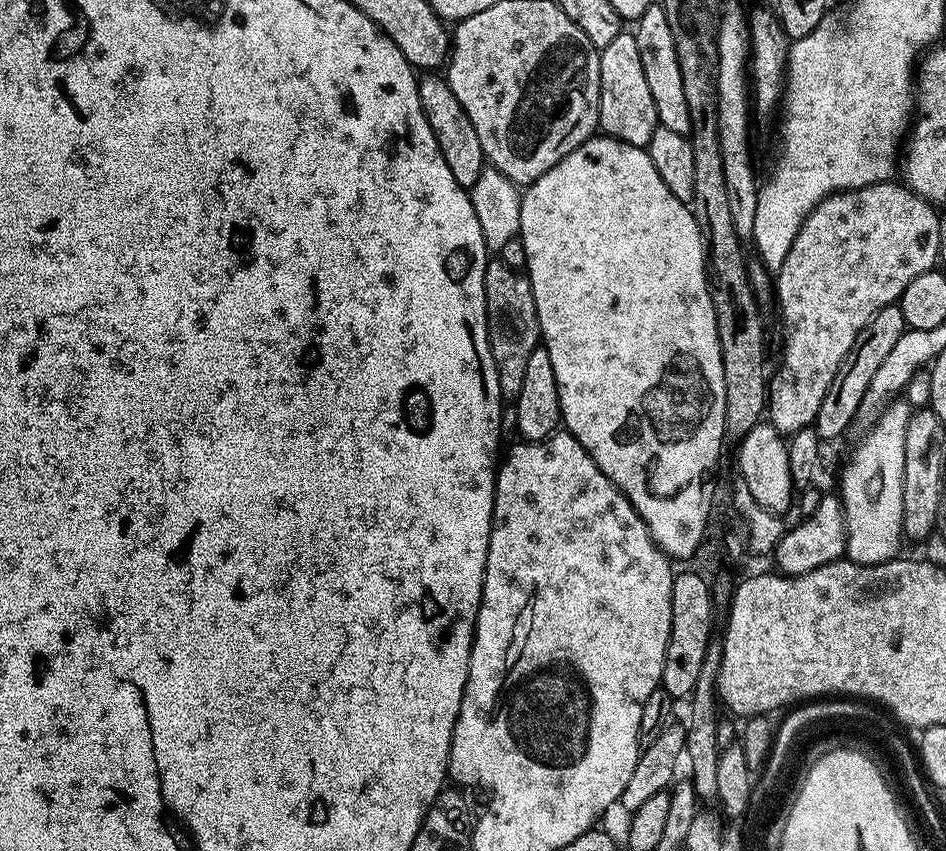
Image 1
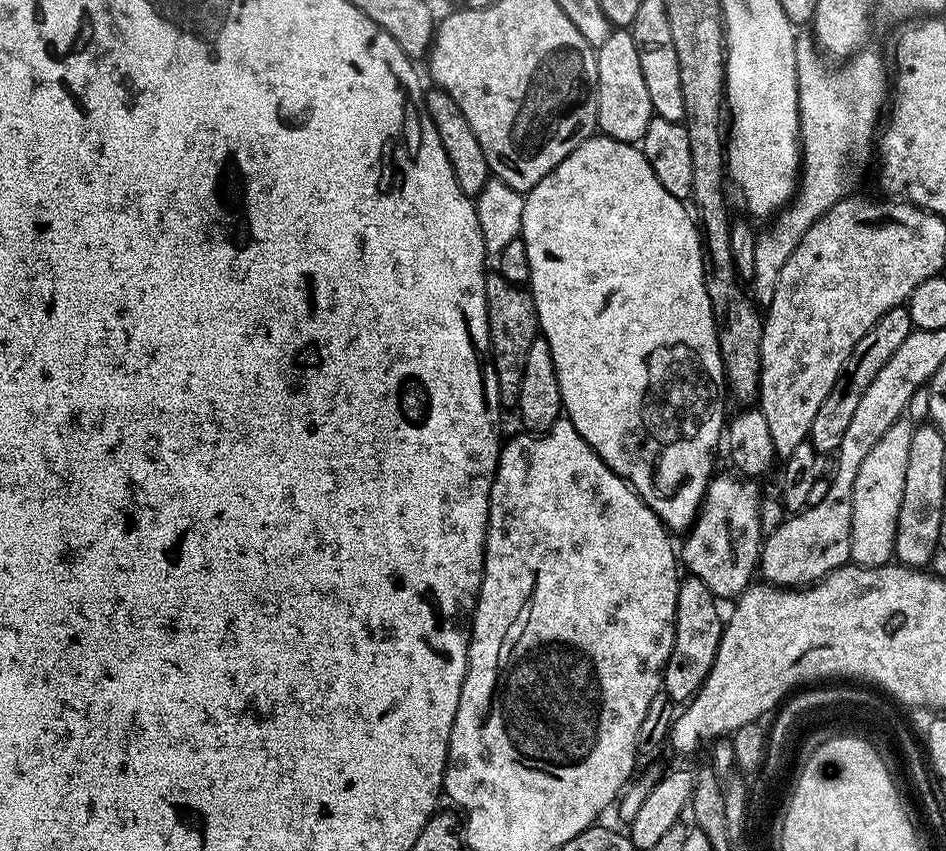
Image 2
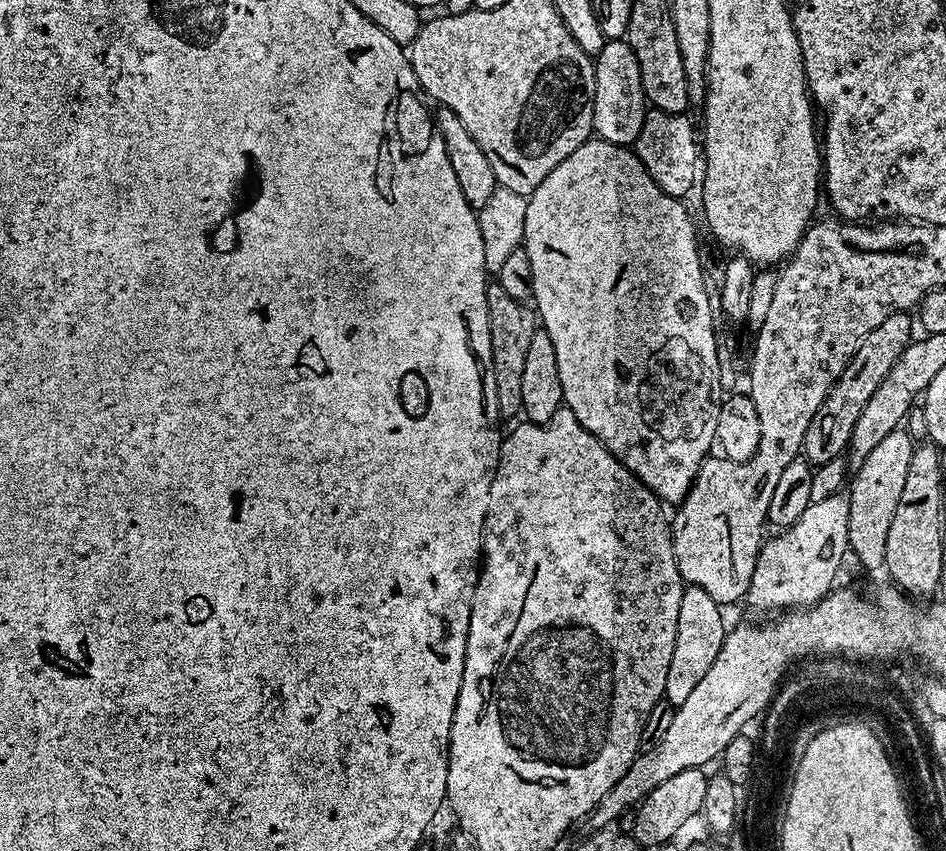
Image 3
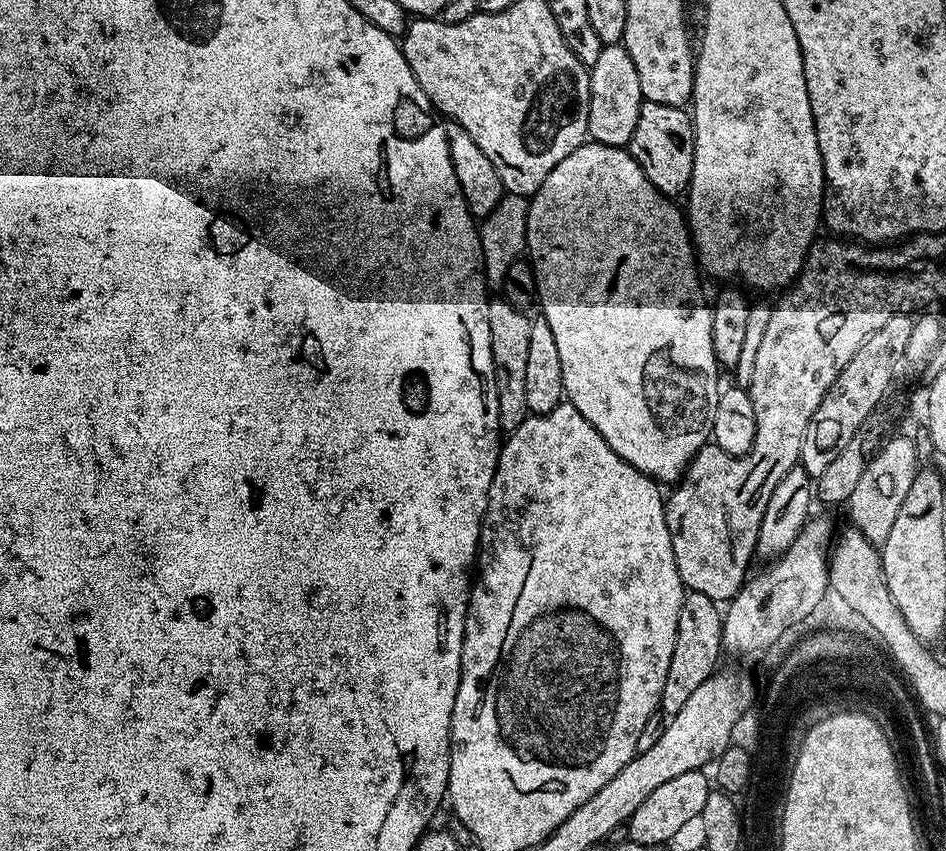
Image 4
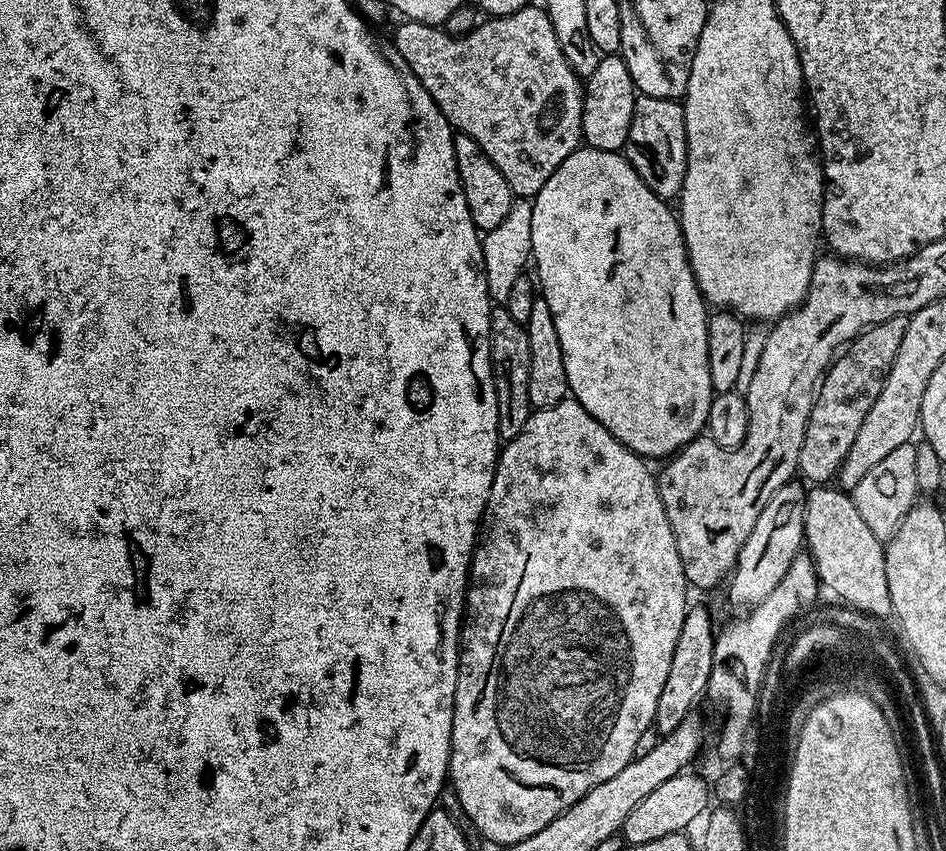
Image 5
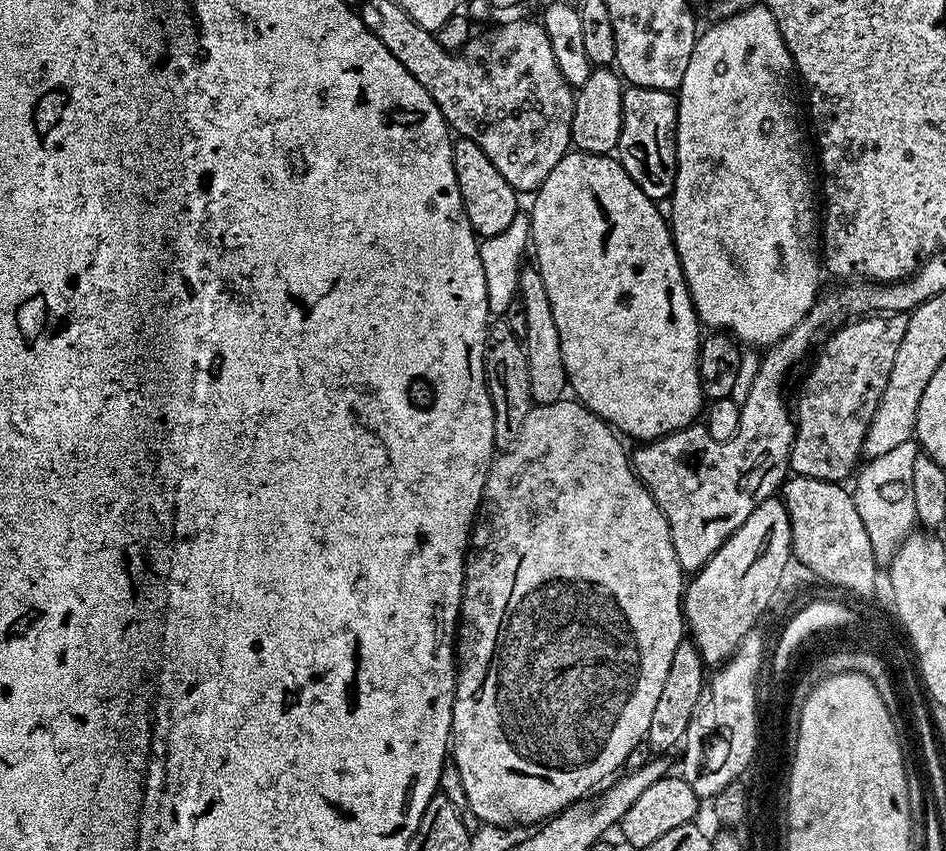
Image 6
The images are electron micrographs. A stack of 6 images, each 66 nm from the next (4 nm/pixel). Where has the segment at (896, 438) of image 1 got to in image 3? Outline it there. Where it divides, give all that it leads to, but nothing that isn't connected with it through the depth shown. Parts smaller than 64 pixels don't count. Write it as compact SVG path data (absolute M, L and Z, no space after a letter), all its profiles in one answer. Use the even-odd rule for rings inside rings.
M897 430L886 434L874 450L862 462L860 468L855 469L853 478L850 480L850 487L847 489L850 498L850 538L848 546L851 555L857 556L861 564L866 568L884 568L884 559L886 558L886 534L890 534L890 522L894 519L894 514L898 510L898 498L902 498L902 486L906 486L906 470L910 470L910 458L914 441L904 430Z

